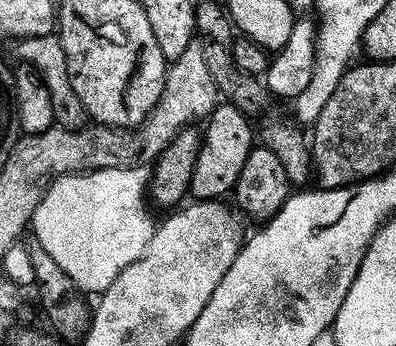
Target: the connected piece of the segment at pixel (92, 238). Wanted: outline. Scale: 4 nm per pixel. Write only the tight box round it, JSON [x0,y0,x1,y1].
[30,166,157,292]

